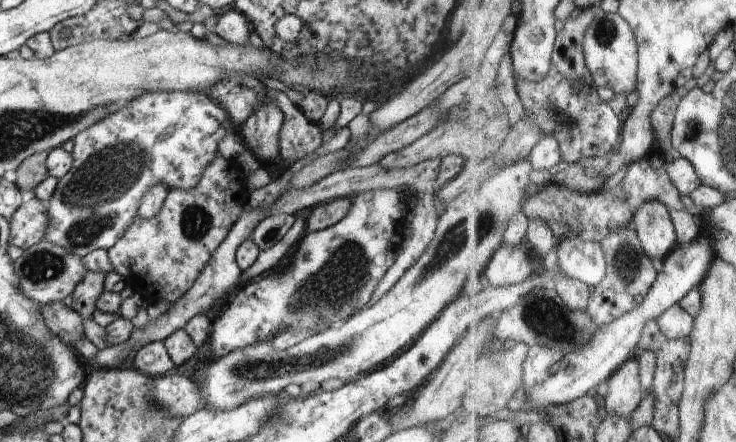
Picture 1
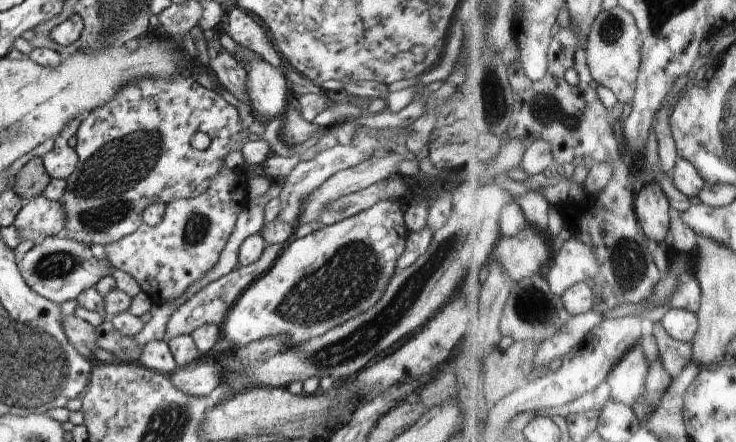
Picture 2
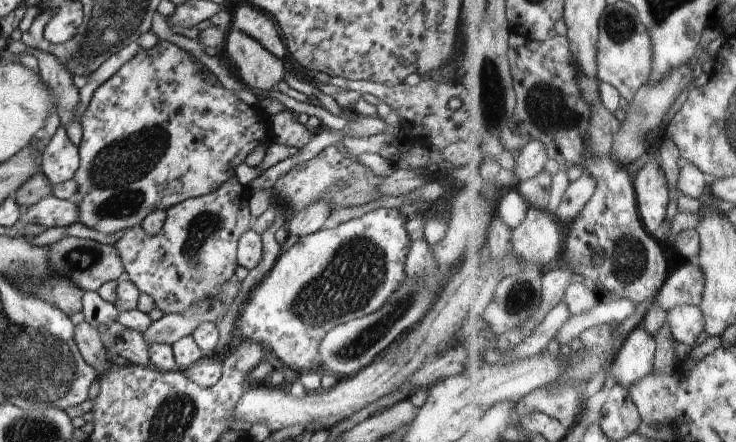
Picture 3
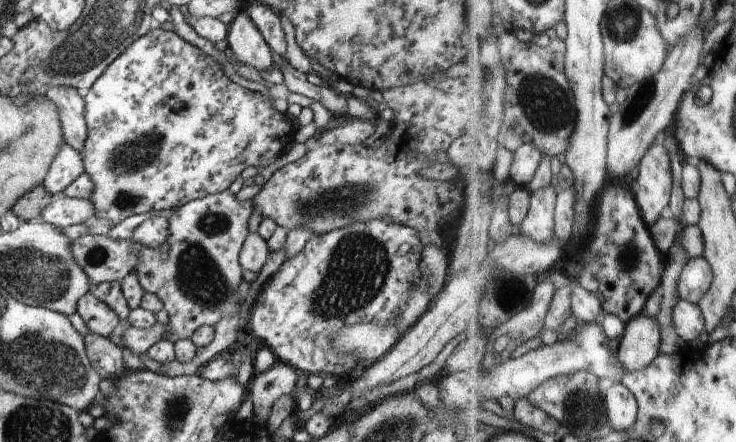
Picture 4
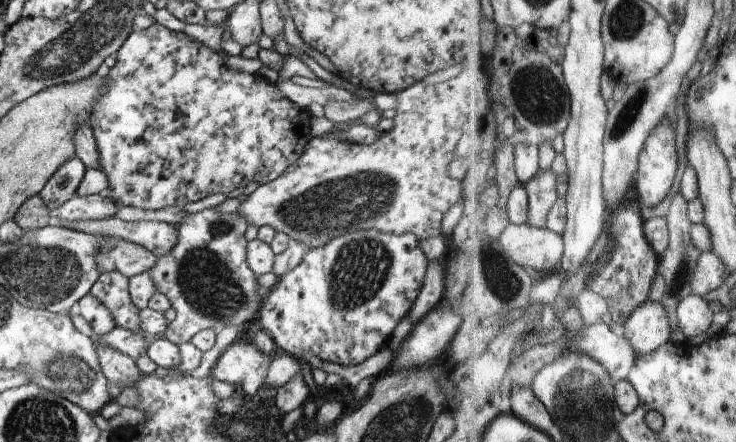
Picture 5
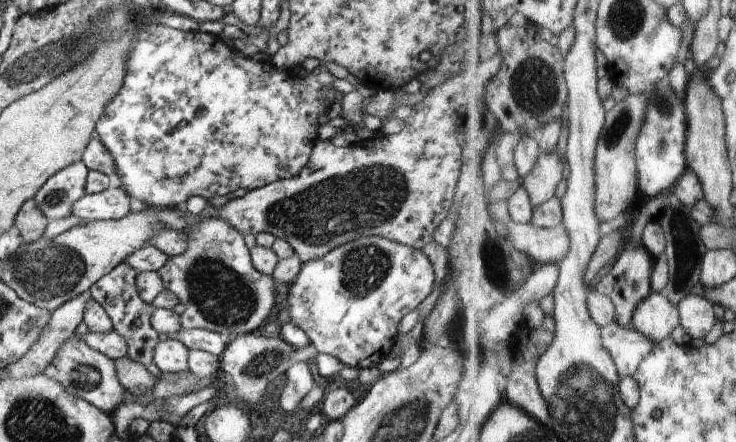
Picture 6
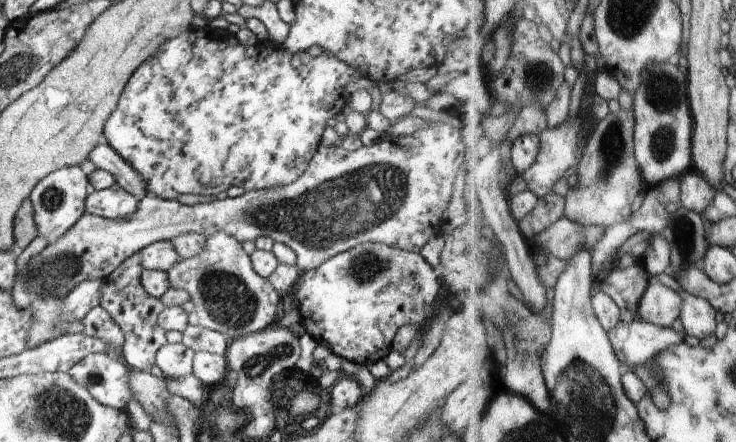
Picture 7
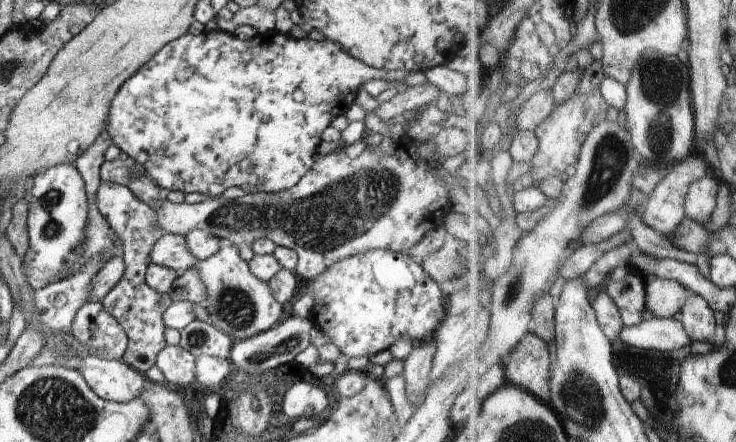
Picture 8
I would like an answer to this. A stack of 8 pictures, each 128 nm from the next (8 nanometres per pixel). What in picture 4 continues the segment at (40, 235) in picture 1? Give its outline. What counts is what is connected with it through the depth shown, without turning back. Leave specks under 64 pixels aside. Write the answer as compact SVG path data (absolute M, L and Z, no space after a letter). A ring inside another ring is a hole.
M62 194L52 199L42 210L42 220L57 228L66 228L72 224L82 224L94 216L94 204L91 199L72 199Z

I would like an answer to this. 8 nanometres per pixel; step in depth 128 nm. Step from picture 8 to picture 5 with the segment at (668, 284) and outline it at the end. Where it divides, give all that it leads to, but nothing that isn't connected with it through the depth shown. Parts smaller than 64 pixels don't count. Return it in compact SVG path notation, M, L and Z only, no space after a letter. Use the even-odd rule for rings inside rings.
M651 299L627 321L625 336L640 357L657 352L672 340L674 328L663 302Z

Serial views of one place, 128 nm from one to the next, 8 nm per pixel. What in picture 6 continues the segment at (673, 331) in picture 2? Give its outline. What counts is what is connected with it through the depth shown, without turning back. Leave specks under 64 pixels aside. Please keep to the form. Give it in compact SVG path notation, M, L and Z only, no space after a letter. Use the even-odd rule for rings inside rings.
M690 295L680 303L682 312L682 324L681 326L685 332L691 336L691 338L702 338L708 336L714 326L718 324L718 315L716 312L716 304L713 300L710 300L706 295Z

